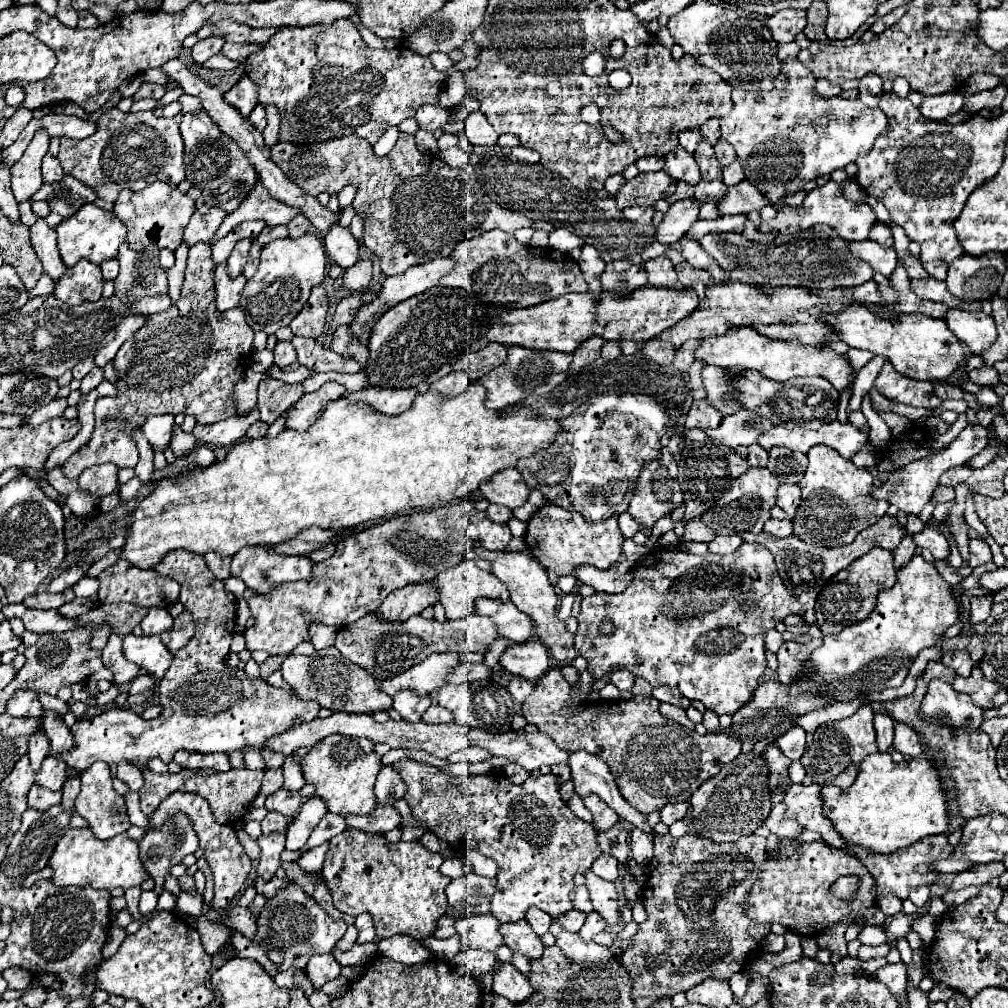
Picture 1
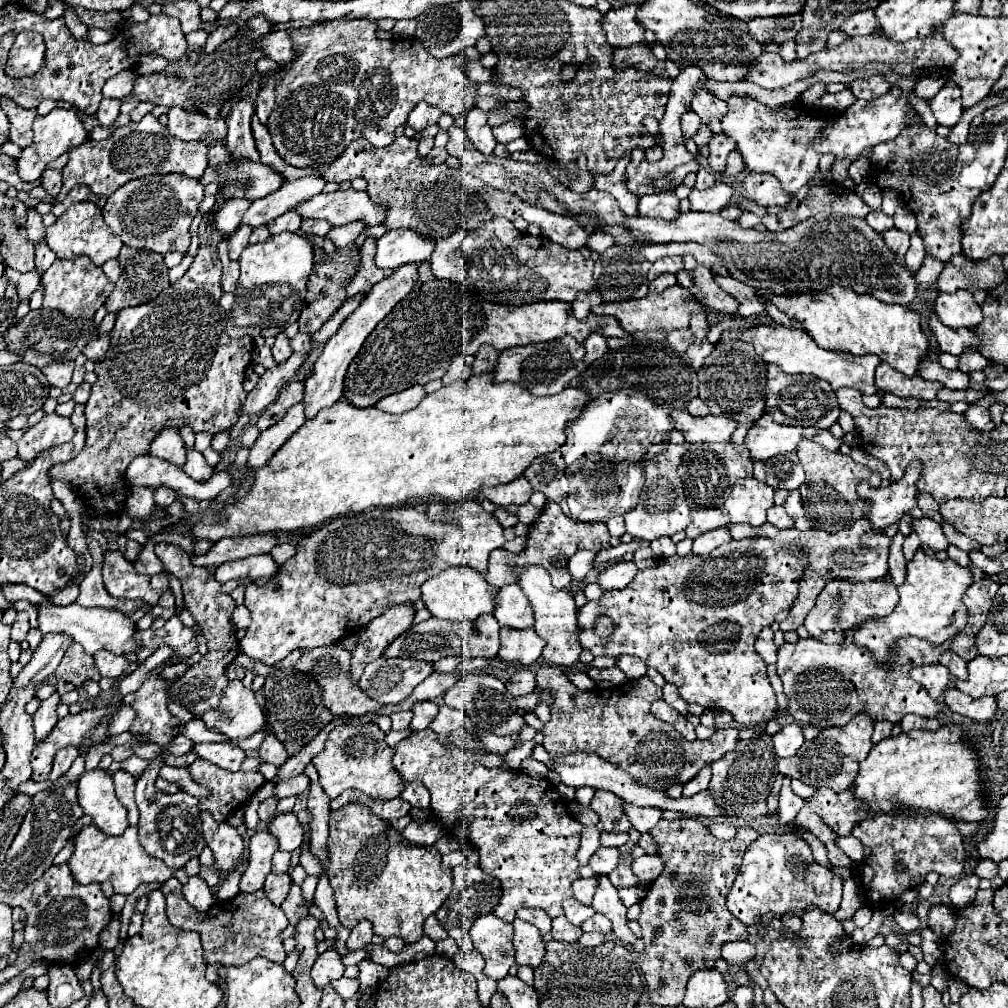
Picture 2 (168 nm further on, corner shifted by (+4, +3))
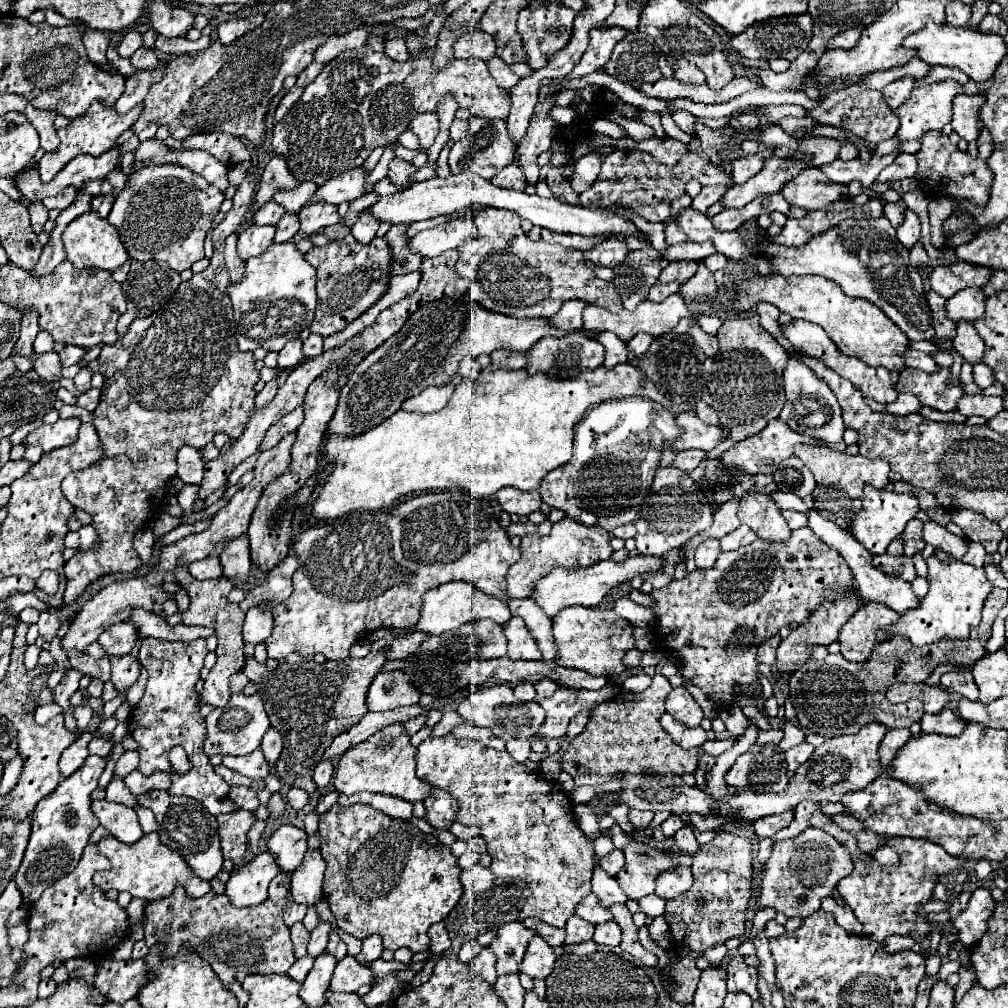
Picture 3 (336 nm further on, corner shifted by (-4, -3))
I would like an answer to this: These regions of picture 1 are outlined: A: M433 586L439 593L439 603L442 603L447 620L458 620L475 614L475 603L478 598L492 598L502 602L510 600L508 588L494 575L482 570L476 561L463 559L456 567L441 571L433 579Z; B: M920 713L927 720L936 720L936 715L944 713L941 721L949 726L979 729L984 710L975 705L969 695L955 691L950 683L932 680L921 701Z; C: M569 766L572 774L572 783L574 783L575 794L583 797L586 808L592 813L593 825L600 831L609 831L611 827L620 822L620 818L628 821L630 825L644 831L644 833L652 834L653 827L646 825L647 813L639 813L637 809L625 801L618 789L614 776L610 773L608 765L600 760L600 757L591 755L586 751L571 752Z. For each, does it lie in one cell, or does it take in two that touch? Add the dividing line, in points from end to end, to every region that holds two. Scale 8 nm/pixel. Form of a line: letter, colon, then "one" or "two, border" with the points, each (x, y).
A: one
B: one
C: two, border (583, 797), (589, 793), (596, 794), (620, 817)

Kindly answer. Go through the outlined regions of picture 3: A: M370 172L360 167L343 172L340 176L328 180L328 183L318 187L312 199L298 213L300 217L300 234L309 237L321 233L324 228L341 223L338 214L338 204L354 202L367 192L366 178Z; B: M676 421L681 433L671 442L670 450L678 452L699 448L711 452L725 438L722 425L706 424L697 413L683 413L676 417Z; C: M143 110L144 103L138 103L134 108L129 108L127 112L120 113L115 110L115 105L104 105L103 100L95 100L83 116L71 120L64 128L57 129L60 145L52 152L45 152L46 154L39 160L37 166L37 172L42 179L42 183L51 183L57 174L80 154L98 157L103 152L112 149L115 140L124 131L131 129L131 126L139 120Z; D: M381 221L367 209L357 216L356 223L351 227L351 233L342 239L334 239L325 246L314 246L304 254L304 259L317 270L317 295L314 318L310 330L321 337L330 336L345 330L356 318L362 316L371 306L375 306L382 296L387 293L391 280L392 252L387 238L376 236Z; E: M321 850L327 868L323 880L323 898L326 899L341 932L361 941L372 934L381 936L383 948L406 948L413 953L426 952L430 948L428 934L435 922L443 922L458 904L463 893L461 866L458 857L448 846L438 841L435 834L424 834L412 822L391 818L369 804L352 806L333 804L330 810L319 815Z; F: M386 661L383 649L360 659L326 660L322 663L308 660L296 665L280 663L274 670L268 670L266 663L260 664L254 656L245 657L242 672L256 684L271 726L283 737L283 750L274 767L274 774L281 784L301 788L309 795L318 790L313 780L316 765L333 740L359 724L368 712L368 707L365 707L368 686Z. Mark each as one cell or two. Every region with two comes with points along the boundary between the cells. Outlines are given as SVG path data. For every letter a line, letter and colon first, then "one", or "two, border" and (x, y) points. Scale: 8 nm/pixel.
A: two, border (307, 204), (316, 200), (322, 200), (337, 205)
B: one
C: one
D: two, border (351, 232), (351, 235), (360, 243), (368, 243), (375, 235)
E: one
F: one

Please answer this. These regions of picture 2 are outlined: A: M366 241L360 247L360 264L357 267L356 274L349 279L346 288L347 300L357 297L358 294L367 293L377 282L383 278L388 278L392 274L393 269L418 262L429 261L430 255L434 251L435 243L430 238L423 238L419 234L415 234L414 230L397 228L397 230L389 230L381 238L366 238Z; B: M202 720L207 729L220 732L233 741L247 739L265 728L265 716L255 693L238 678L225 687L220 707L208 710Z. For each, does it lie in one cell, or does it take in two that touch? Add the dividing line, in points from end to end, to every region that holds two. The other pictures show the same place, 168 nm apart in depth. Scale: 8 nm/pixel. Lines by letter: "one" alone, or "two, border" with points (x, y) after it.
A: two, border (377, 238), (375, 242), (374, 263), (378, 267), (392, 269)
B: one

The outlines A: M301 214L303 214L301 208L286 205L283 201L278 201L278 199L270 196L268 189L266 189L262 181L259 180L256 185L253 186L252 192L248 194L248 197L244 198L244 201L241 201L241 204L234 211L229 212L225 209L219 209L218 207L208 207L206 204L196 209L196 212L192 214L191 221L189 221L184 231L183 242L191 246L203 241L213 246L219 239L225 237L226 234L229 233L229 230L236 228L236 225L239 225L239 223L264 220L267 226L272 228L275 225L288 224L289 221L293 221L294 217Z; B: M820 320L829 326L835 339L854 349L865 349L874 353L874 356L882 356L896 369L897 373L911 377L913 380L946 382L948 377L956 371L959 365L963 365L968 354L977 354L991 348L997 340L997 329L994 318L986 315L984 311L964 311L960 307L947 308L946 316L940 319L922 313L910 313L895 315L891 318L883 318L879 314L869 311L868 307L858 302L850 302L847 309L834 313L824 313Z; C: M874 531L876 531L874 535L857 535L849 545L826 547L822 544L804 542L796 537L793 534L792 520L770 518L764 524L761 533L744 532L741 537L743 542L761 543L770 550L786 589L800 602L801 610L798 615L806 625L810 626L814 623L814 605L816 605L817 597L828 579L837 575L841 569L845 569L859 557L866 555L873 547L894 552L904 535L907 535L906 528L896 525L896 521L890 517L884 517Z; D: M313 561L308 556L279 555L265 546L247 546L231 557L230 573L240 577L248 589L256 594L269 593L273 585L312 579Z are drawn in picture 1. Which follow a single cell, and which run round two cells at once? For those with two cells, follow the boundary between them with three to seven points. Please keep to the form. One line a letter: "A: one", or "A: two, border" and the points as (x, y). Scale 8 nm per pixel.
A: two, border (229, 212), (224, 217), (212, 239), (208, 242)
B: two, border (943, 318), (947, 327), (964, 345), (968, 353)
C: two, border (763, 530), (781, 537), (793, 534)
D: one

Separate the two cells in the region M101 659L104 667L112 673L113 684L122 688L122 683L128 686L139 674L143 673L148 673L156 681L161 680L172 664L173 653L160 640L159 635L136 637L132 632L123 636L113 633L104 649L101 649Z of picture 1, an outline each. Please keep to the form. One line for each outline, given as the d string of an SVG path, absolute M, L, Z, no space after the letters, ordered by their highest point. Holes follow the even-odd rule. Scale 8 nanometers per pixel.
M132 632L123 635L122 653L132 664L140 667L141 674L149 674L159 681L168 671L173 660L159 635L136 637Z
M113 633L109 637L108 643L101 649L102 664L106 669L109 669L113 676L113 684L120 688L128 686L131 681L141 674L140 667L128 661L122 653L123 636L118 633Z

